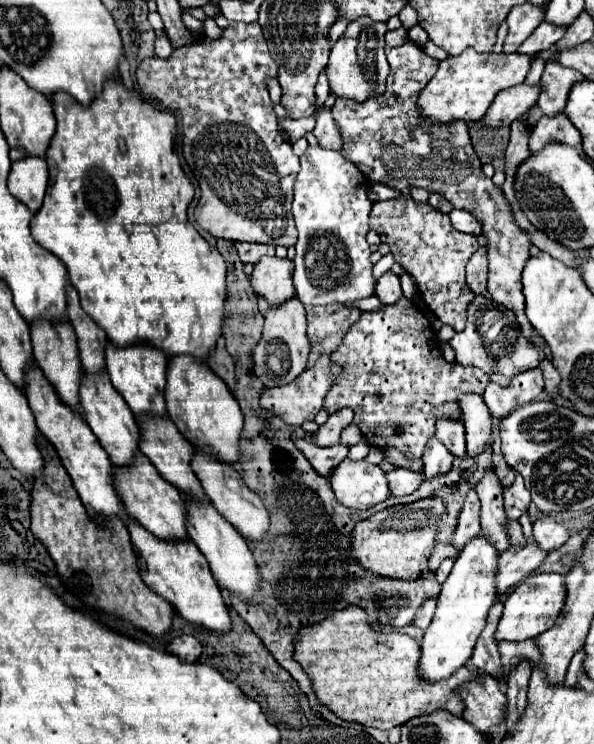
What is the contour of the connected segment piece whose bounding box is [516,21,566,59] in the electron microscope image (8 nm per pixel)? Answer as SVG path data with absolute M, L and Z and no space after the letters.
M540 23L536 27L536 31L516 49L516 53L524 53L528 57L536 57L538 53L550 49L554 43L558 43L558 39L562 39L562 35L566 33L564 27L552 27L550 23Z

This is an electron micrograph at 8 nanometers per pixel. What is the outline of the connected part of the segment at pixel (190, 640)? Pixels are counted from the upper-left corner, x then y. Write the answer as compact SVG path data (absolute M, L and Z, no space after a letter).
M178 635L172 641L168 641L166 651L174 653L180 657L180 661L198 661L200 653L202 653L202 645L192 637L192 635Z

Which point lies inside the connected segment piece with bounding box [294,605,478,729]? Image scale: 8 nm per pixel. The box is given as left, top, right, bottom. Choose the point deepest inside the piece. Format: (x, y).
(364, 676)

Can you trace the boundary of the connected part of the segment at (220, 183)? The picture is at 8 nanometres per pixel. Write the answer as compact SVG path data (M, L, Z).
M232 21L230 27L222 31L222 39L220 41L212 41L212 39L204 37L202 41L194 41L188 47L174 49L170 59L152 57L152 59L146 59L146 61L142 61L138 65L136 77L138 77L140 91L144 95L148 95L148 97L154 97L154 99L162 101L168 109L178 111L182 115L182 133L184 133L182 149L184 149L184 159L190 165L190 169L192 169L192 173L194 173L194 177L198 181L198 187L202 191L202 197L200 197L198 207L196 207L196 221L198 221L198 225L204 231L208 231L216 239L242 241L242 243L264 243L264 245L282 245L282 247L292 247L296 243L296 225L294 225L294 219L292 219L292 187L294 187L294 179L298 175L300 163L298 163L298 157L292 153L292 145L286 143L284 137L278 133L276 113L274 113L272 101L268 97L266 79L268 77L276 77L276 71L278 71L278 65L270 57L270 51L268 51L264 35L260 31L260 25L258 23L250 23L248 25L248 23L238 23L238 21Z

